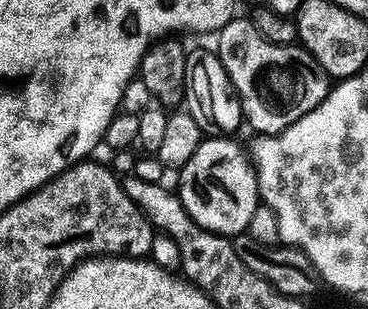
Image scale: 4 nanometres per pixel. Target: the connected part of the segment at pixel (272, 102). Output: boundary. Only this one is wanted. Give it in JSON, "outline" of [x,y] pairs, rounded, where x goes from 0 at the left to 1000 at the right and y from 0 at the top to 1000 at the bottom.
{"outline":[[[655,52],[628,58],[617,84],[590,100],[587,123],[587,172],[658,330],[666,405],[701,421],[690,427],[704,437],[758,434],[886,320],[899,256],[818,146],[739,142],[739,129],[707,117],[677,55]]]}

